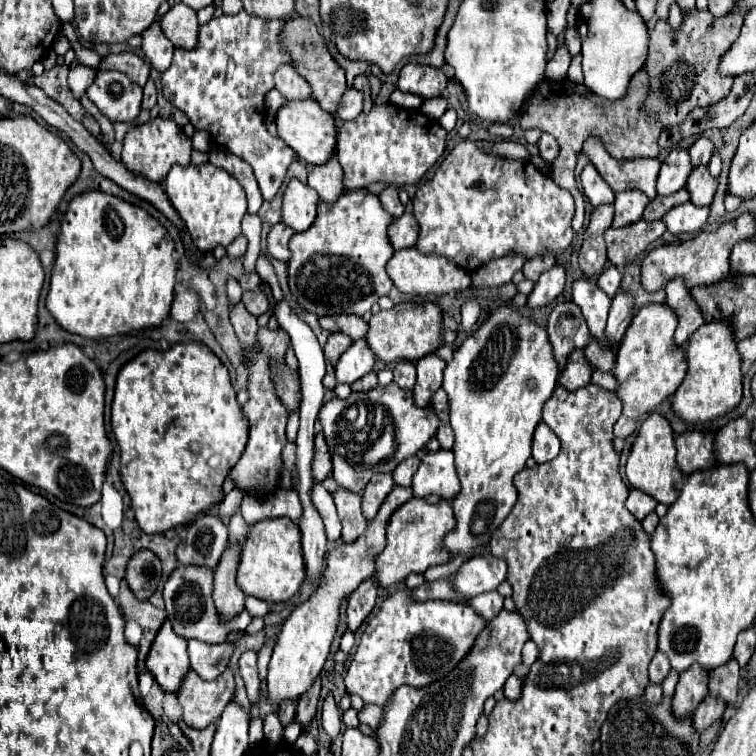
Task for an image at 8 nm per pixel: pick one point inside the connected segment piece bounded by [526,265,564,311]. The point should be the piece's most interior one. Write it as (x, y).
(549, 286)

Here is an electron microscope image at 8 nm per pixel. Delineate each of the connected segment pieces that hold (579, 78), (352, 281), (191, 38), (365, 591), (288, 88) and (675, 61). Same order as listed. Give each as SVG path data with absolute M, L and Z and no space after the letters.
M577 55L572 59L570 63L570 69L568 69L567 79L570 79L572 83L583 83L583 71L581 66L582 57Z
M352 191L342 193L334 203L320 201L316 221L310 225L310 229L306 229L304 233L294 233L290 239L292 257L288 261L288 285L298 305L316 317L340 313L364 315L378 301L378 297L388 295L388 291L392 289L392 281L386 273L386 263L394 255L394 249L388 241L390 223L392 217L382 209L378 195L372 193Z
M176 3L174 7L170 7L168 13L162 15L160 25L164 35L174 43L174 47L192 49L196 45L198 37L196 13L184 3Z
M362 581L358 585L356 591L352 591L352 595L348 597L348 609L346 609L346 623L350 631L356 631L362 621L370 615L370 611L376 605L376 591L378 587L374 587L372 581Z
M282 65L278 67L278 71L274 73L274 85L276 89L284 95L284 99L292 101L292 99L308 99L312 97L312 89L306 83L306 79L302 79L296 69L292 65Z
M694 9L682 21L678 31L672 31L668 21L658 21L650 33L650 47L644 69L648 73L646 111L650 117L662 123L662 127L674 127L686 119L696 107L708 107L718 103L730 93L732 79L718 75L718 61L726 47L734 43L742 27L742 15L712 17L708 11Z

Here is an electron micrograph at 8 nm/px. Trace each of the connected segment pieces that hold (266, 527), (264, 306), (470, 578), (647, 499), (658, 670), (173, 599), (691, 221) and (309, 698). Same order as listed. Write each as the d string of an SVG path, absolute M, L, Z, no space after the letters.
M288 517L266 519L250 527L242 545L236 583L244 595L262 599L266 603L288 601L304 581L304 561L300 551L300 531Z
M258 289L256 293L244 293L244 295L242 295L242 301L244 301L246 309L248 309L254 317L264 315L264 313L268 311L268 299L266 299L266 295L264 295L260 289Z
M490 553L476 555L466 561L450 579L458 595L472 599L476 595L494 591L506 579L506 561Z
M630 489L630 495L628 495L628 499L626 499L626 509L628 509L638 521L642 521L648 513L652 513L654 507L656 507L656 501L654 501L650 495L646 495L644 491L638 491L638 489Z
M658 651L658 653L654 655L652 663L650 663L650 683L652 683L652 685L662 685L662 683L666 681L668 673L670 673L668 657Z
M178 565L172 571L170 579L164 585L162 595L166 601L168 619L178 635L182 635L186 639L194 637L194 639L200 639L204 643L224 643L224 639L230 631L234 631L234 629L244 631L250 625L252 615L248 611L242 611L238 615L238 619L234 619L234 621L220 621L218 619L214 603L212 603L212 581L214 581L214 571L206 571L206 567L182 567L182 565Z
M692 203L678 205L670 209L662 221L666 223L670 233L690 233L690 231L700 231L708 219L708 207L694 207Z
M320 679L314 681L314 685L310 687L310 691L306 691L296 705L296 717L294 721L300 723L302 731L310 729L310 723L316 717L316 705L318 705L318 697L320 697Z

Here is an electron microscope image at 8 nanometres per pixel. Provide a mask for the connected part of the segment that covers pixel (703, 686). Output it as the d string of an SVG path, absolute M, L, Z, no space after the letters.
M690 667L678 679L676 693L672 697L672 713L676 719L692 717L696 707L708 695L708 673L702 667Z

